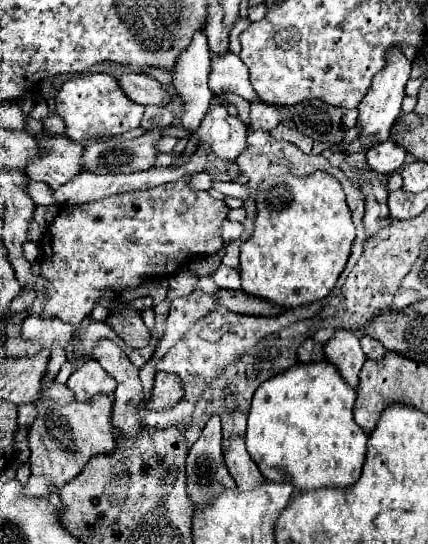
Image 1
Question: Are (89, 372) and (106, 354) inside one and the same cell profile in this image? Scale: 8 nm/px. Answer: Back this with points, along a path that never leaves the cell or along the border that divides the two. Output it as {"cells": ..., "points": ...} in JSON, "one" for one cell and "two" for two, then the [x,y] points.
{"cells":"two","points":[[93,357],[117,381],[117,389],[115,390],[113,397]]}

